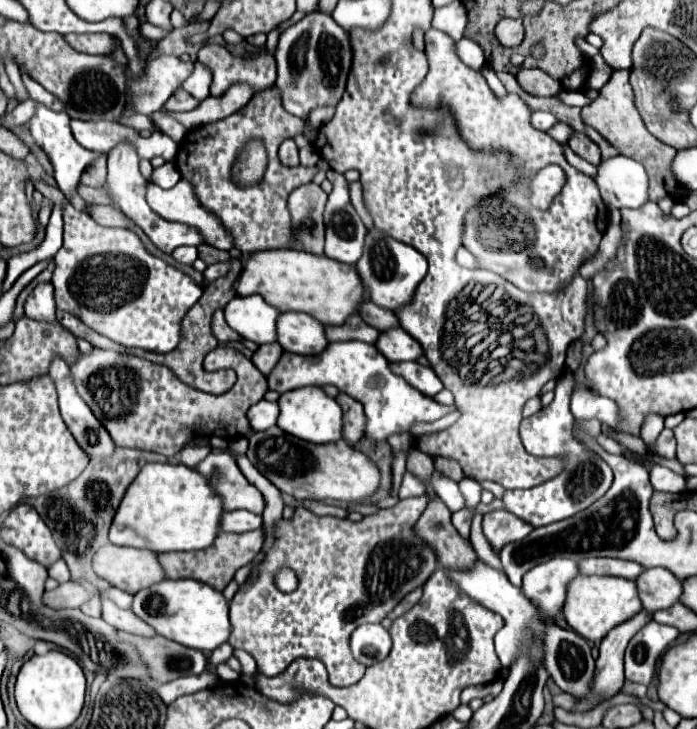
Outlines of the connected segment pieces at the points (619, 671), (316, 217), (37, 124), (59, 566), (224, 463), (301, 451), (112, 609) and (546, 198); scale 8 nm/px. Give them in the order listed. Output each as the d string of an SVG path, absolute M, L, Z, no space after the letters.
M641 609L635 617L627 619L615 631L611 629L609 635L603 637L599 645L599 659L597 659L597 673L593 681L593 689L599 693L601 699L611 699L617 695L623 687L623 655L625 647L631 641L631 637L651 621L651 613Z
M307 183L297 187L289 195L289 211L293 219L293 235L305 245L307 251L323 255L325 225L323 207L327 203L327 193L317 183Z
M39 105L37 107L37 113L33 115L33 119L29 121L29 131L35 139L35 143L49 155L51 163L53 163L53 169L55 169L55 181L59 185L59 189L71 197L73 201L73 207L79 207L79 209L85 209L85 201L81 197L75 197L75 189L79 185L79 177L83 173L83 169L93 163L95 159L101 157L101 153L97 151L89 151L85 147L81 147L73 133L71 133L71 125L69 125L69 115L67 113L55 113L51 109L47 109L45 105Z
M59 559L57 563L53 563L53 565L49 567L49 577L53 577L53 579L59 581L59 583L69 581L69 569L67 569L67 563L65 563L63 559Z
M209 453L205 461L197 465L197 471L209 479L209 485L215 489L215 493L223 499L223 509L247 509L257 515L265 509L265 499L257 487L253 487L245 475L239 471L235 459L231 453Z
M269 427L249 437L247 459L275 487L279 487L281 493L289 493L297 501L335 499L335 501L353 503L371 495L379 485L377 467L361 451L349 447L343 439L333 441L333 443L313 445L281 431L279 427Z
M103 599L103 619L109 625L113 625L115 629L131 633L131 635L141 635L141 637L153 637L155 635L155 631L147 623L143 623L143 619L139 619L133 611L123 611L107 599Z
M549 165L539 171L531 183L531 203L537 209L549 209L553 199L567 183L565 171L559 165Z

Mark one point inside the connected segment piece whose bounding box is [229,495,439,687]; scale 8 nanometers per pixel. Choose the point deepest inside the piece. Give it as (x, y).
(350, 572)

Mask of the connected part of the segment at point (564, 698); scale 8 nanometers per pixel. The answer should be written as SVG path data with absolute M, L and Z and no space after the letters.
M559 693L559 695L555 695L555 697L553 697L553 703L555 703L557 707L567 709L567 711L573 711L577 701L575 701L575 697L573 697L573 695L569 695L569 693Z

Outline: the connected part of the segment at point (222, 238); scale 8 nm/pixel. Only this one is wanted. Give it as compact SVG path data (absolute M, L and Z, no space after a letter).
M142 159L140 162L140 172L147 183L147 203L149 203L149 207L151 207L159 217L163 217L163 219L167 219L167 221L175 221L175 223L185 223L185 225L197 229L197 231L201 233L201 237L203 237L203 243L207 243L207 245L211 245L211 247L215 245L217 249L225 249L225 251L229 251L229 249L233 247L233 241L231 241L231 237L227 235L227 231L223 229L223 225L219 223L219 219L217 219L213 213L209 213L205 207L201 207L201 203L197 201L197 197L195 197L193 187L191 187L189 181L181 179L173 189L165 191L165 189L157 187L155 183L151 183L151 171L153 171L153 166L150 161Z

